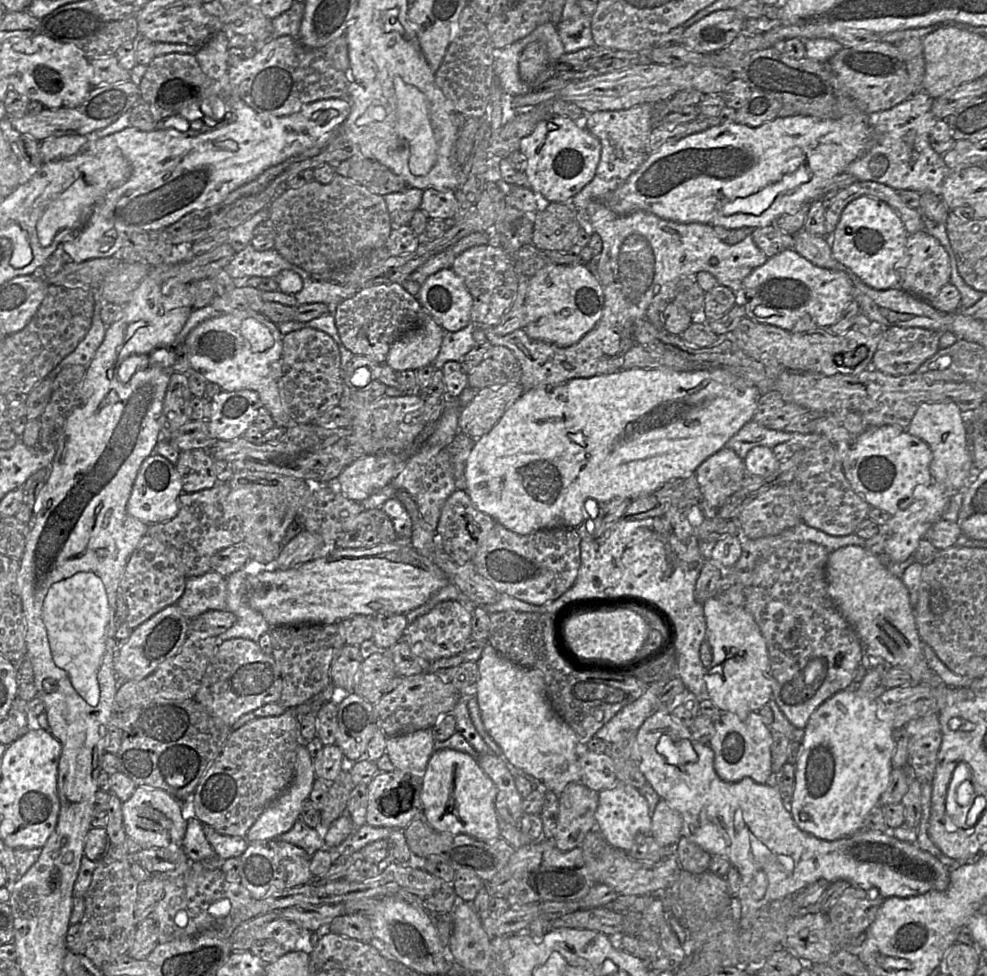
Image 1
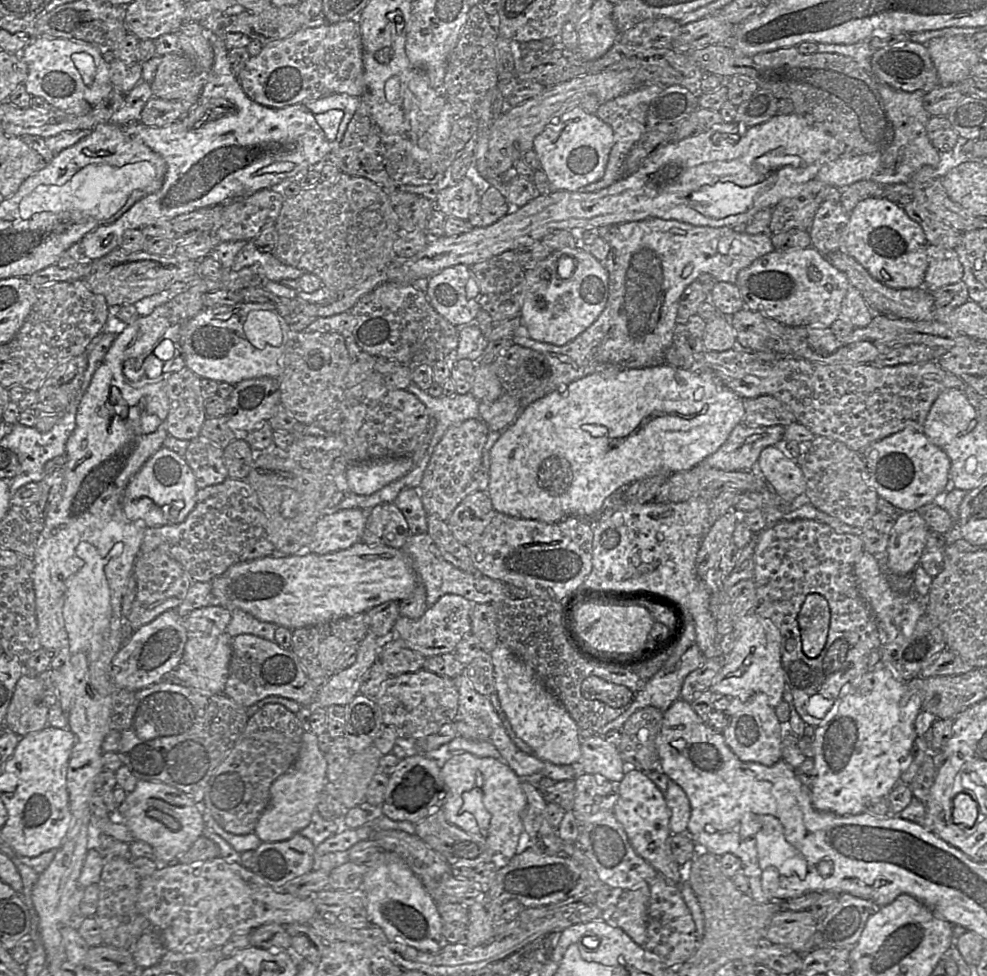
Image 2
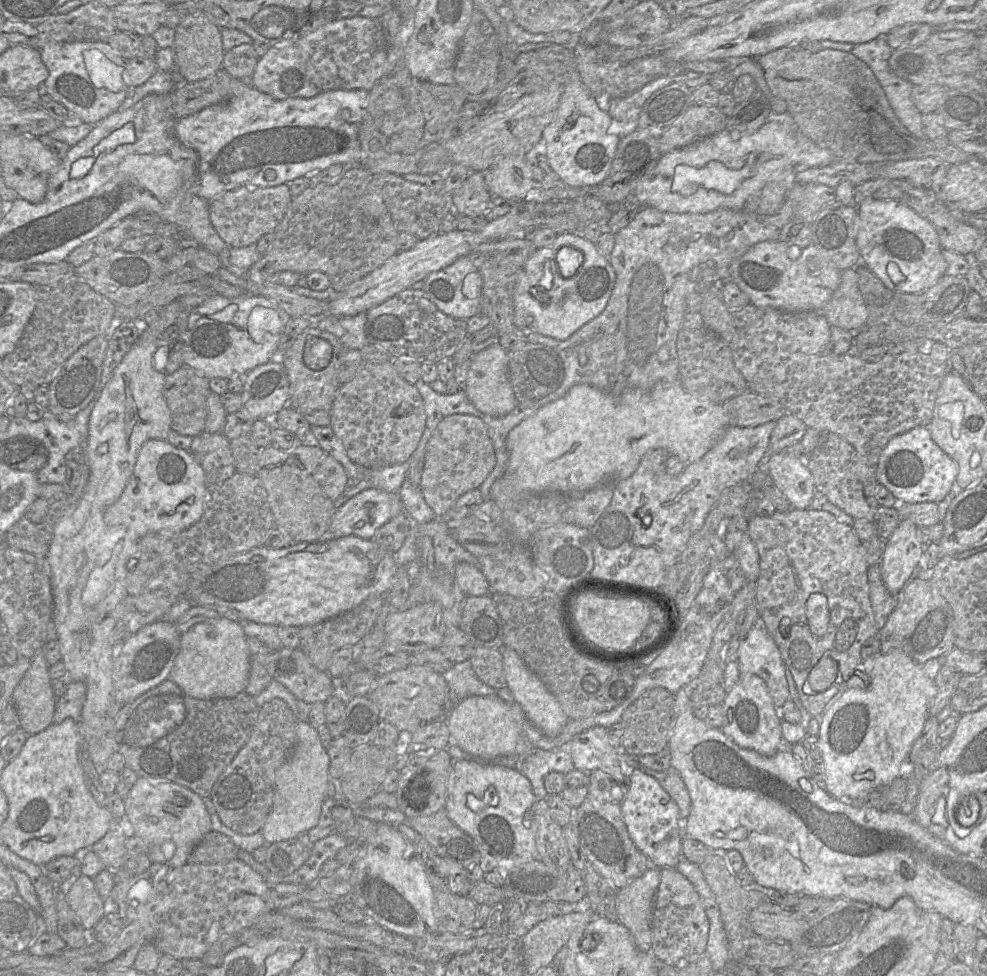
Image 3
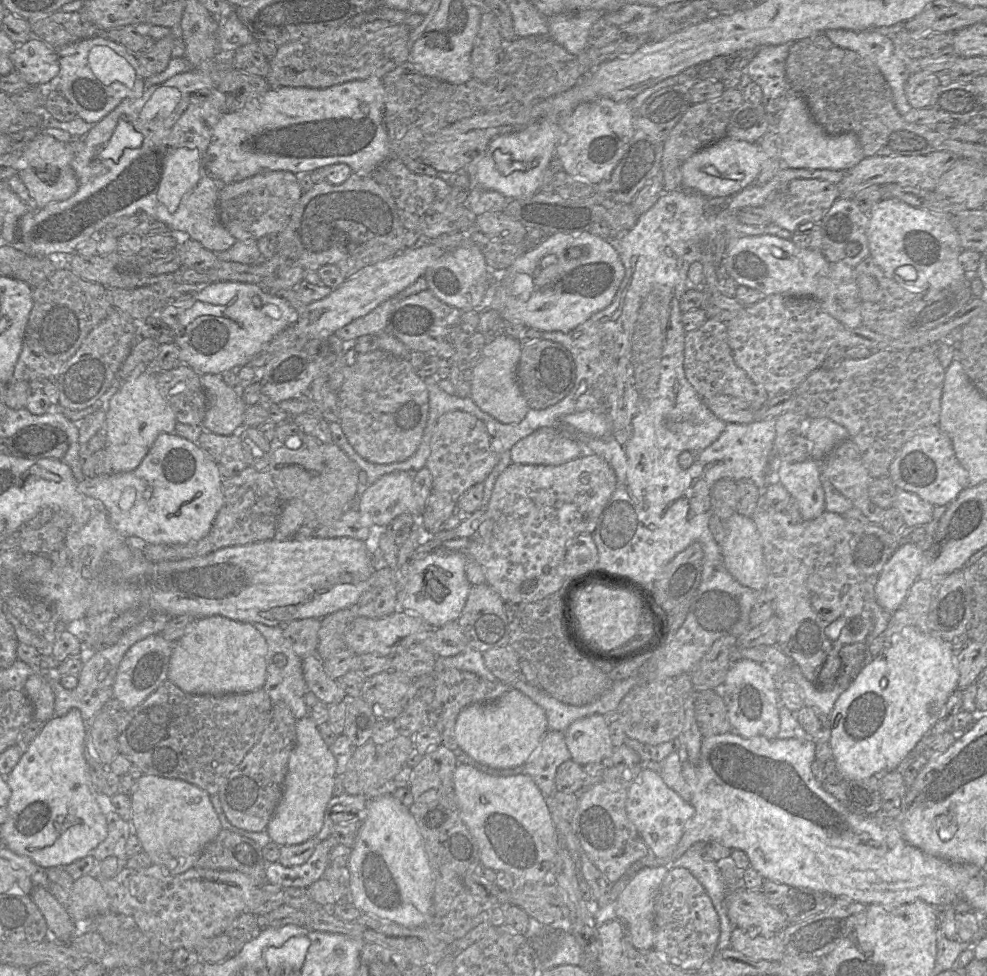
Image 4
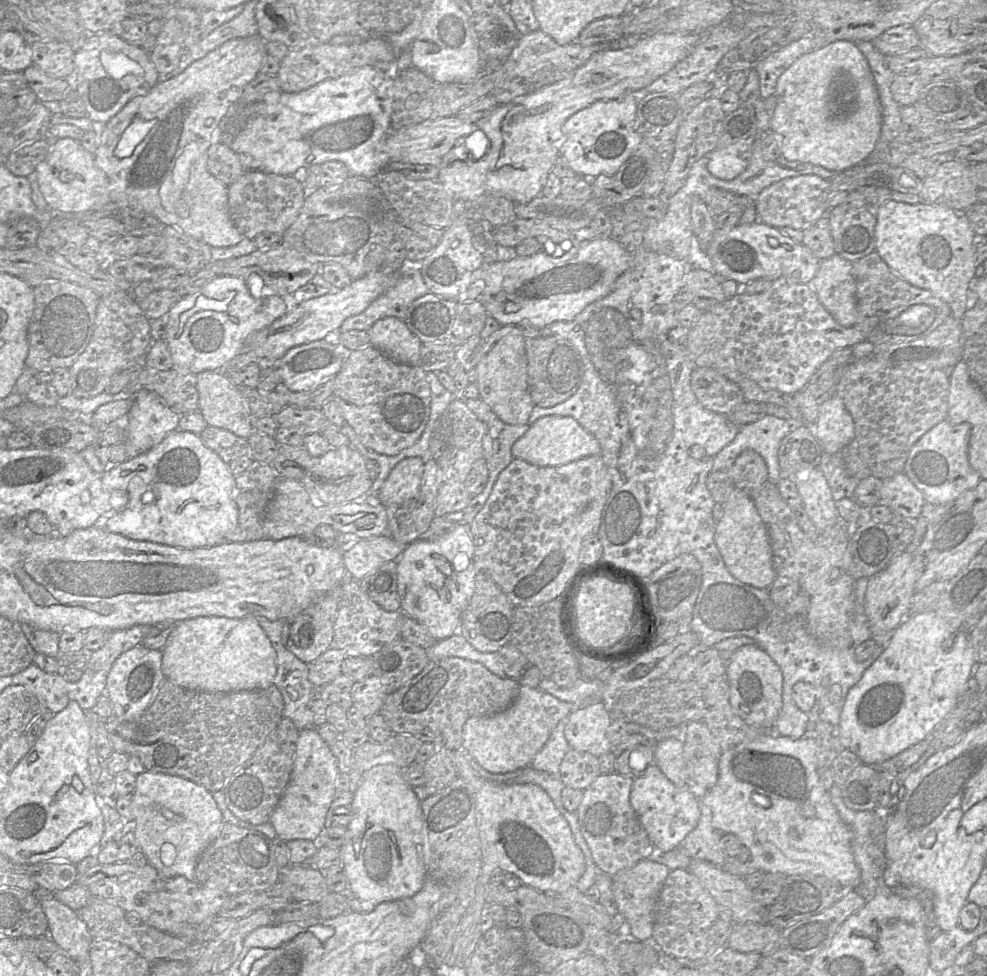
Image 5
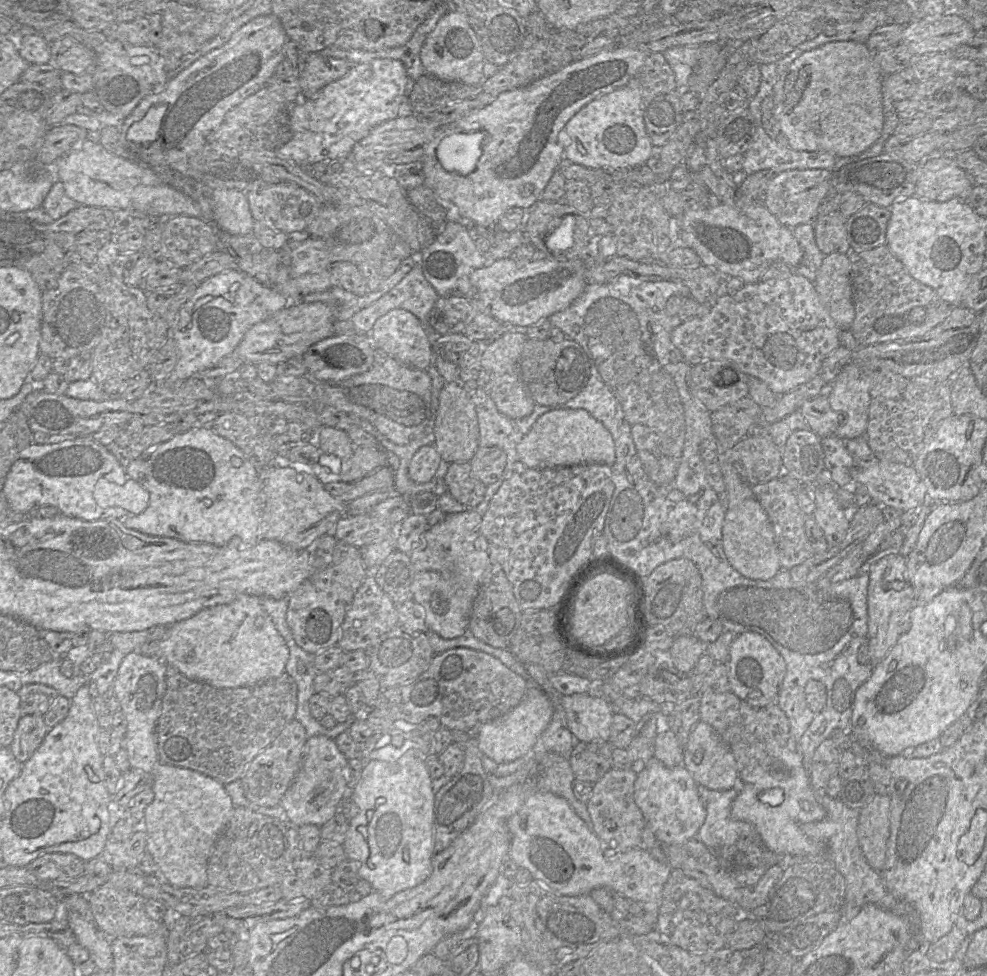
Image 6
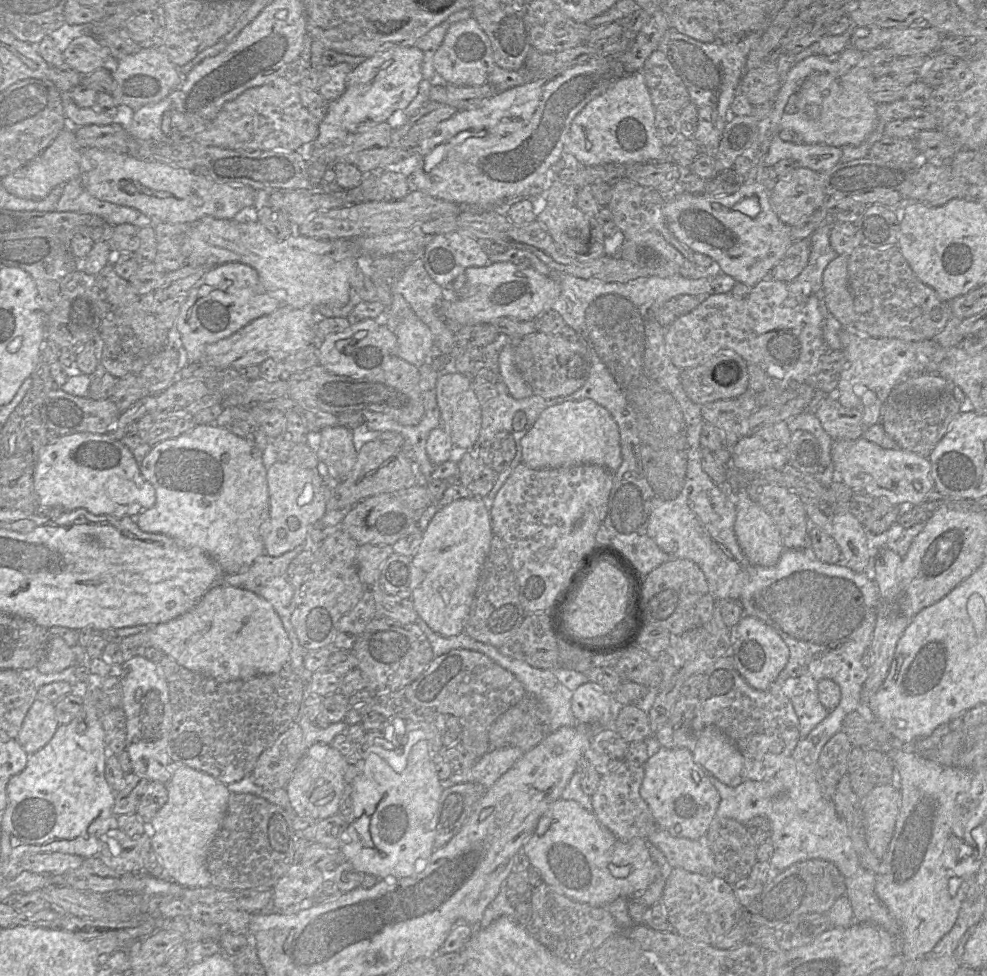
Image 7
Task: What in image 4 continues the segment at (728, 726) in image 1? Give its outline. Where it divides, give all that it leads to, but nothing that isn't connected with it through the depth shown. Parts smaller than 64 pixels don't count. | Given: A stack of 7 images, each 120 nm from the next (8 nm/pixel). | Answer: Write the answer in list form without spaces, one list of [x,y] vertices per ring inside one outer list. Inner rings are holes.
[[[740,659],[731,664],[720,689],[732,731],[750,738],[764,736],[776,738],[780,729],[780,699],[777,682],[771,670],[750,659]]]

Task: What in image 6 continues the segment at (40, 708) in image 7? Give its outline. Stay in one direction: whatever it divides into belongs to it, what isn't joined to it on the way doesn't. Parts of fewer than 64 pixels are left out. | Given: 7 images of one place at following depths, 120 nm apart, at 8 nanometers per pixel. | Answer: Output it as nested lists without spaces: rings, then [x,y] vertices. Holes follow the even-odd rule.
[[[22,716],[9,746],[14,757],[20,763],[25,763],[41,745],[48,731],[43,716]]]

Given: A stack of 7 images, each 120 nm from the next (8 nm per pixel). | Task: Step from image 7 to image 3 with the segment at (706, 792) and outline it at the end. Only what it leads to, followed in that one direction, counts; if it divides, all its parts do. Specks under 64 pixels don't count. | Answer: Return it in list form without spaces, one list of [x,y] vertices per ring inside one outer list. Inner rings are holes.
[[[634,768],[630,774],[628,791],[621,803],[621,811],[631,839],[647,856],[651,867],[676,869],[681,854],[683,820],[679,816],[677,803],[662,784],[642,769]]]

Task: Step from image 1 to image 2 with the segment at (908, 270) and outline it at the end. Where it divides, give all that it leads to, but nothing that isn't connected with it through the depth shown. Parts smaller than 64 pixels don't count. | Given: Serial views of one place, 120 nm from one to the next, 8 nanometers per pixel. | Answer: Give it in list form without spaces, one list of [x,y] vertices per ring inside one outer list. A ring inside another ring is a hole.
[[[936,245],[927,247],[928,267],[923,287],[930,292],[962,280],[963,266],[954,249]]]

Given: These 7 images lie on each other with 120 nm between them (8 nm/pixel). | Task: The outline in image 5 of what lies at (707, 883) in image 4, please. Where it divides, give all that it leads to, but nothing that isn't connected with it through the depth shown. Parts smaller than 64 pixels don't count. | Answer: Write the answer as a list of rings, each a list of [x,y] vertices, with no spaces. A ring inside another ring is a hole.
[[[709,789],[692,790],[699,800],[700,819],[697,826],[682,840],[682,842],[679,844],[679,847],[664,853],[656,851],[659,858],[653,859],[664,864],[670,870],[688,869],[688,866],[692,859],[704,860],[716,866],[722,867],[727,857],[721,846],[721,837],[723,833],[713,828],[711,824],[711,811],[702,801],[702,797]]]

